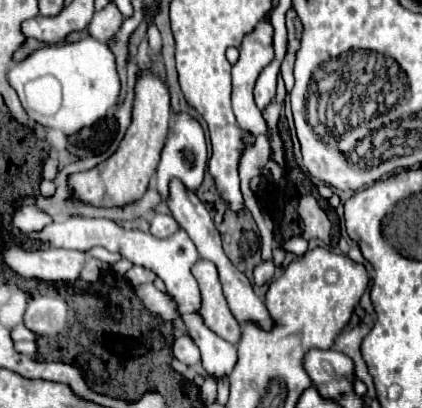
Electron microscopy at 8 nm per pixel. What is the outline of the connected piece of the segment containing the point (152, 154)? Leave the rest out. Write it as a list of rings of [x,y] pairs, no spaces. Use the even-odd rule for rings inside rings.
[[[141,70],[141,76],[135,88],[133,122],[117,154],[113,154],[109,162],[103,162],[101,166],[95,166],[89,172],[79,172],[69,178],[75,198],[93,206],[123,206],[123,204],[139,200],[145,194],[153,172],[157,170],[157,162],[159,162],[159,156],[167,138],[167,130],[169,130],[169,120],[171,120],[171,104],[169,104],[167,84],[161,82],[157,74]]]

